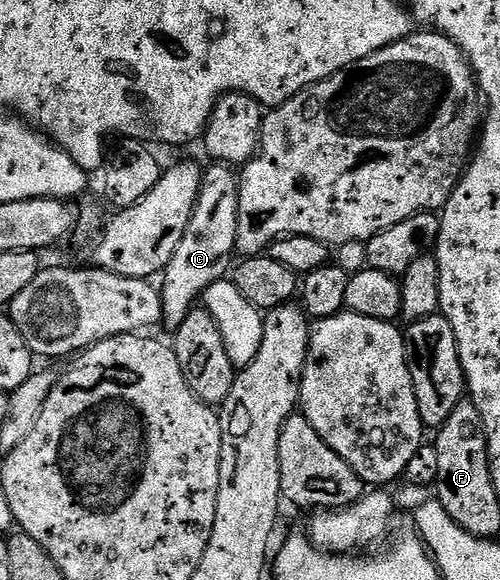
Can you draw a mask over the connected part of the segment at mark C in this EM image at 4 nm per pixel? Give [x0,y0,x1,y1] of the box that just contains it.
[161,163,239,331]

